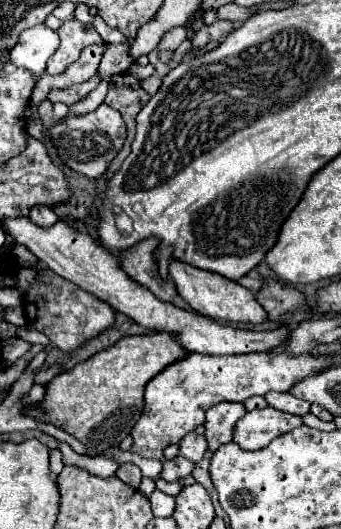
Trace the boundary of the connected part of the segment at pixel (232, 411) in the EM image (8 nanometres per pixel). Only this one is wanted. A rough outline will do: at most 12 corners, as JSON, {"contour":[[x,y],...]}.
{"contour":[[218,403],[206,411],[210,451],[232,441],[246,415],[242,403]]}

